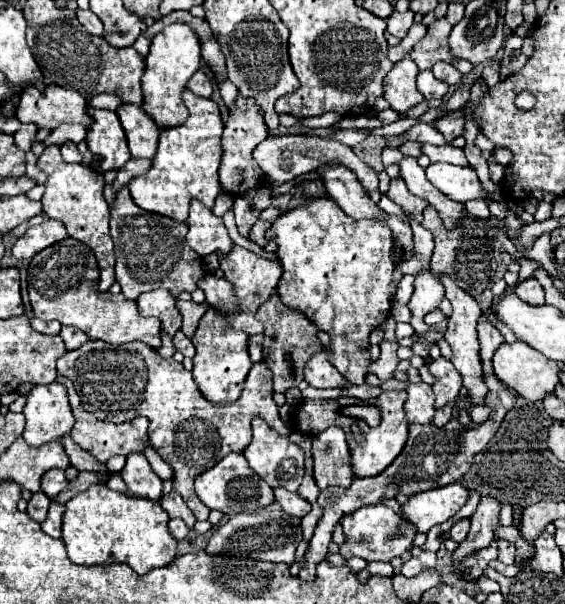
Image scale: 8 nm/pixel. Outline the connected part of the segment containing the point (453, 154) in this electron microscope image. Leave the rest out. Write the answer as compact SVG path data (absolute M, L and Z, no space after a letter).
M422 144L422 152L430 158L430 162L448 162L448 164L458 164L458 166L468 166L464 150L454 148L452 144L446 144L446 146Z

